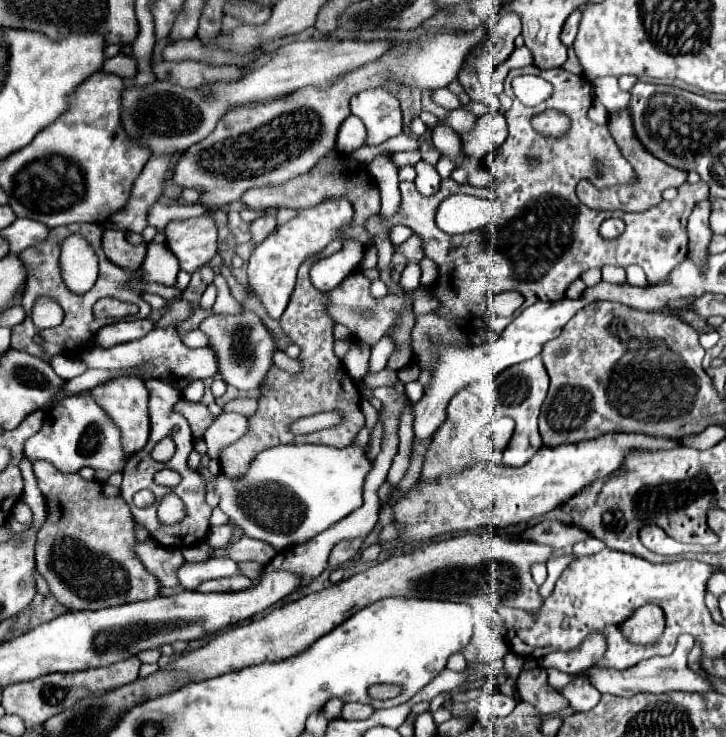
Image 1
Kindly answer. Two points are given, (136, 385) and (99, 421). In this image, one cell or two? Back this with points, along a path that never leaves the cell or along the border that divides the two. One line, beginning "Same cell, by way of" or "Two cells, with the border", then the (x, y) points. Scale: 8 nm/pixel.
Two cells, with the border (89, 392), (89, 396), (104, 409), (112, 418), (112, 421), (120, 428), (122, 447), (129, 456)

